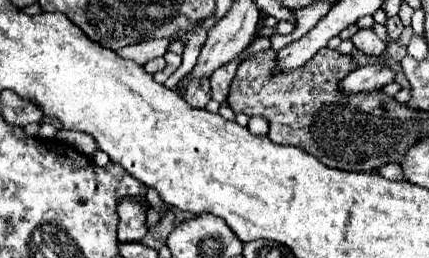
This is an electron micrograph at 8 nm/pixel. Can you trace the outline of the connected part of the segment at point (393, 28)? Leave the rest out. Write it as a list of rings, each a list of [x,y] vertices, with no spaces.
[[[389,17],[387,23],[385,23],[385,27],[387,27],[387,43],[399,41],[399,35],[403,31],[403,25],[401,25],[399,17]]]

